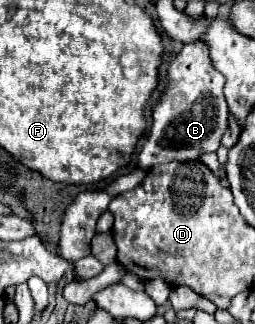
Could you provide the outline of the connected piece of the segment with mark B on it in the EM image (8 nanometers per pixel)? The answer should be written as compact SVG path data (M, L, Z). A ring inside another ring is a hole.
M195 40L183 46L169 66L169 88L153 108L153 126L139 154L139 164L153 168L173 160L195 160L205 152L215 152L227 130L227 102L223 96L225 76L215 70L209 50Z

